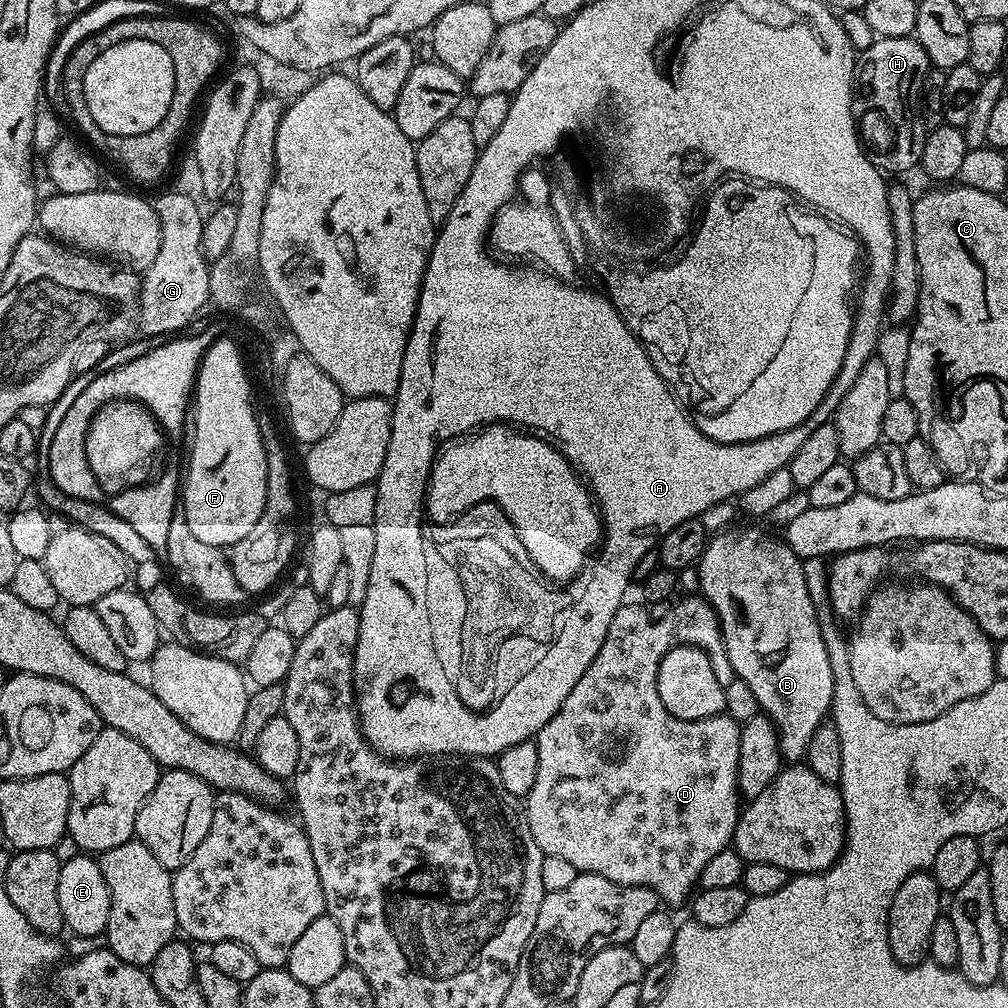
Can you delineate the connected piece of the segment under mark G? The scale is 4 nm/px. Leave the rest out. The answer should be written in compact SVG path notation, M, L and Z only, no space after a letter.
M164 192L161 194L160 197L157 198L157 200L154 200L154 207L156 209L156 213L158 214L158 222L160 223L160 245L158 246L158 254L154 258L154 262L152 263L152 265L149 268L143 269L143 272L142 272L142 279L140 282L140 311L138 313L138 328L139 328L139 331L141 331L141 330L144 331L145 334L148 336L160 336L160 337L156 337L156 338L164 338L164 337L167 337L169 334L176 334L176 333L179 333L181 330L184 330L184 329L179 330L179 328L186 327L187 324L190 323L191 320L194 319L195 316L198 315L199 312L203 310L204 303L206 303L206 304L209 303L210 294L211 294L211 274L209 272L209 267L210 267L209 261L204 259L204 243L202 242L202 230L204 229L205 217L202 215L202 212L201 212L201 216L200 216L199 206L196 205L195 202L192 201L191 198L188 197L187 194L184 192Z

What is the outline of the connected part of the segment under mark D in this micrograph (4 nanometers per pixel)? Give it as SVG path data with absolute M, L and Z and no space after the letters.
M697 598L697 600L688 600L685 604L679 604L679 602L673 603L671 610L667 613L666 617L658 621L651 620L647 607L641 606L641 608L639 608L636 604L628 603L629 602L621 603L618 614L614 614L614 622L610 622L610 630L606 630L606 642L602 642L602 650L598 650L598 658L594 658L594 662L590 662L586 674L582 674L582 678L578 678L578 686L574 686L574 690L570 690L570 694L566 698L566 702L562 702L558 714L554 714L554 718L550 718L550 722L546 722L546 726L542 726L542 730L534 738L536 741L536 749L538 750L538 778L534 778L534 786L530 790L528 797L526 797L526 815L528 818L528 825L530 826L530 834L534 834L534 842L538 842L538 846L542 849L545 856L562 858L566 862L571 862L571 864L576 867L577 873L589 872L590 874L602 874L602 878L610 878L610 882L618 882L622 886L646 886L650 890L654 890L656 895L660 897L665 905L680 904L684 899L685 903L685 901L693 895L697 885L699 885L702 866L706 866L706 862L710 862L710 858L714 858L714 854L718 854L724 848L727 848L732 844L732 836L736 832L736 822L742 811L742 797L740 795L740 789L736 786L736 783L738 782L738 738L740 737L740 724L727 714L702 718L701 720L679 720L678 718L674 718L674 714L670 714L666 710L666 706L662 706L662 698L658 698L658 690L656 689L658 666L661 665L661 660L665 654L676 643L676 638L686 638L689 637L686 635L694 634L698 636L698 638L696 638L697 647L703 649L713 663L727 663L724 636L721 634L721 626L718 622L715 610L708 605L708 601L703 598Z

